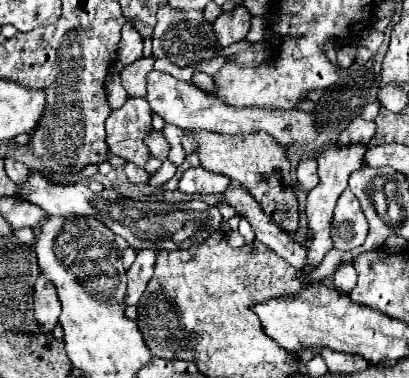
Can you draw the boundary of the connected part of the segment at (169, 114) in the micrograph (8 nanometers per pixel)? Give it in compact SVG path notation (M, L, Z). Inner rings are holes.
M152 70L146 76L148 82L148 102L152 110L162 116L166 122L176 124L182 130L210 130L210 132L222 132L222 134L242 134L242 132L258 132L264 130L270 136L274 136L282 146L300 142L310 144L316 140L316 128L314 118L310 112L302 110L262 110L258 106L226 106L226 102L218 102L218 98L210 98L202 88L194 86L192 82L176 80L174 76L166 72Z

